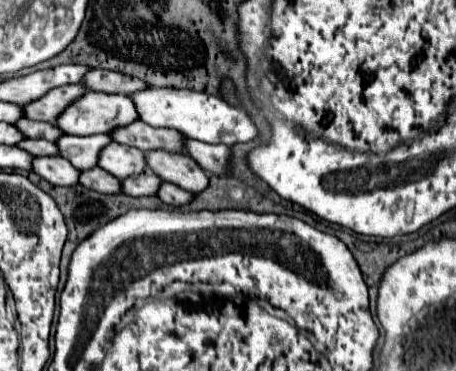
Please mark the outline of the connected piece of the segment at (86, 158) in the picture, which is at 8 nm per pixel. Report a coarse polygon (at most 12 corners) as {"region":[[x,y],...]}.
{"region":[[63,134],[55,144],[77,170],[97,166],[107,134]]}

